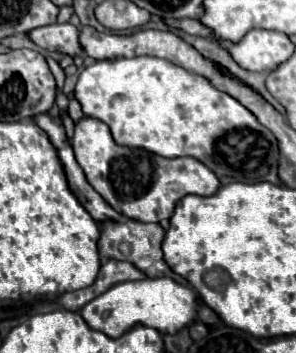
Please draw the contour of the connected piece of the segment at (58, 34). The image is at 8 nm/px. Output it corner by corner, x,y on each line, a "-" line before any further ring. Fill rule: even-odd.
52,23
38,29
32,29
26,33
26,37
36,43
40,49
46,49
48,53
64,53
64,55
84,55
82,47
78,45
78,29
70,23

